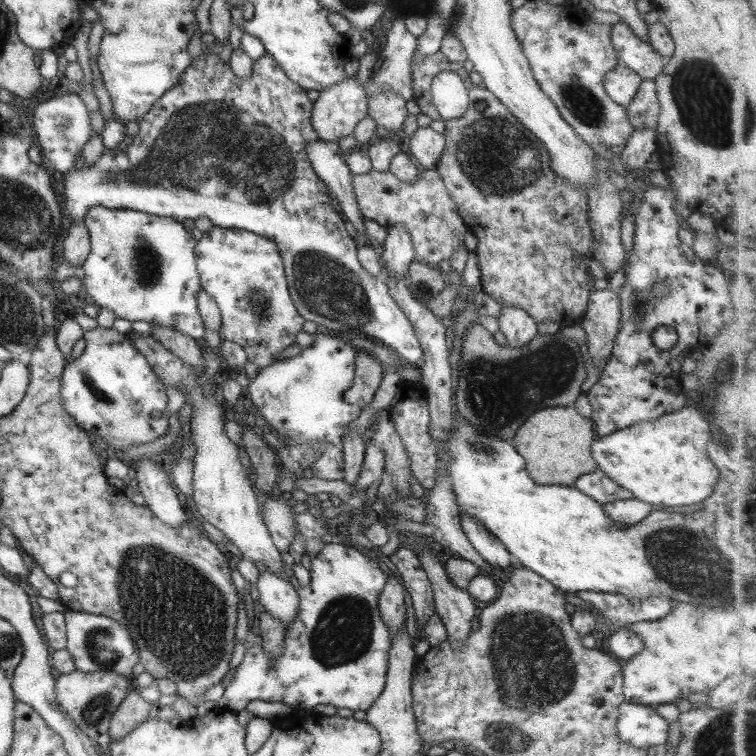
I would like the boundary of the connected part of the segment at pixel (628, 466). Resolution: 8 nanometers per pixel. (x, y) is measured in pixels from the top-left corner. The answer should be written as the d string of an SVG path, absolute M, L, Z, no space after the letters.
M686 406L655 420L638 422L629 428L597 438L592 444L591 454L595 464L599 467L598 470L618 486L630 491L634 498L656 507L688 506L698 504L710 497L719 480L718 468L706 454L706 444L712 440L718 440L714 432L704 408Z

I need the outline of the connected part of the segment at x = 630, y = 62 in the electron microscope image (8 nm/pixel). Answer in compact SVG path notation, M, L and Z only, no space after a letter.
M626 23L614 24L610 38L619 61L643 80L655 79L662 73L666 59L656 53L650 43L636 36Z

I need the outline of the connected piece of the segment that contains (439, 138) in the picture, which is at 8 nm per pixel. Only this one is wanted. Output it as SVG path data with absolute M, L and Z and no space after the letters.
M420 127L410 138L409 154L414 155L426 168L436 168L439 156L445 147L445 138L442 133L432 127Z

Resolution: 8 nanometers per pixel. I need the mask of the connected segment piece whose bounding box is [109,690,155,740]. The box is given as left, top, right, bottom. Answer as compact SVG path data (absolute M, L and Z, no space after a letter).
M138 690L126 694L126 698L118 706L110 721L109 735L111 740L118 740L130 731L134 730L138 724L144 722L154 714L155 708L146 702Z

